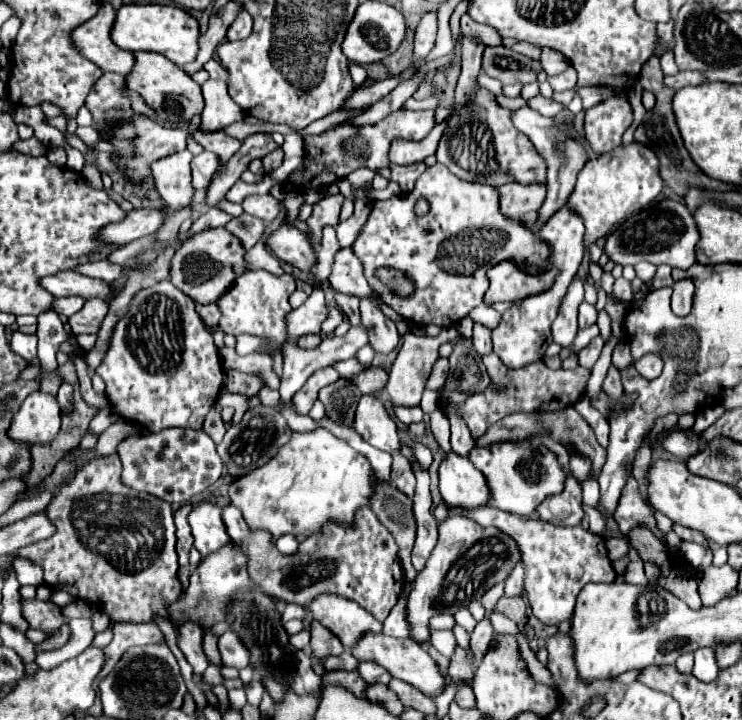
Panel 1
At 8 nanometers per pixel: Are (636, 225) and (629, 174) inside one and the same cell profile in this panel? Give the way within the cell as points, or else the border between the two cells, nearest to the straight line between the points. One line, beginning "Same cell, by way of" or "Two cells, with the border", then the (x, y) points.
Two cells, with the border (606, 238), (621, 226), (626, 219), (629, 219), (630, 215), (639, 213), (661, 197)

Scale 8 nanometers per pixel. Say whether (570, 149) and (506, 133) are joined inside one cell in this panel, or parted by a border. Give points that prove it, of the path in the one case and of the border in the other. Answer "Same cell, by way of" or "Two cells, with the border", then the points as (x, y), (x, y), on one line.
Two cells, with the border (512, 111), (512, 121), (515, 128), (531, 139), (537, 152), (545, 159), (547, 169), (546, 185)

